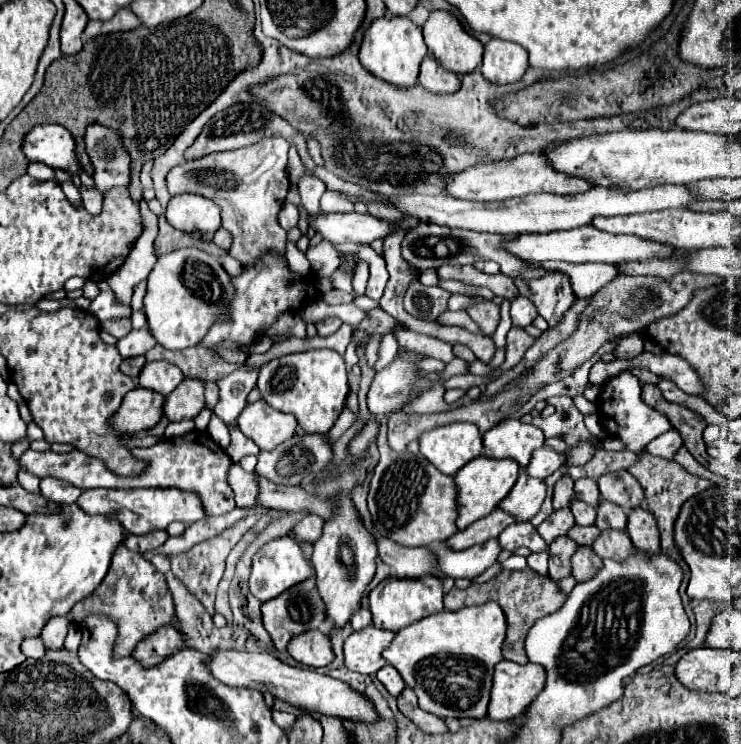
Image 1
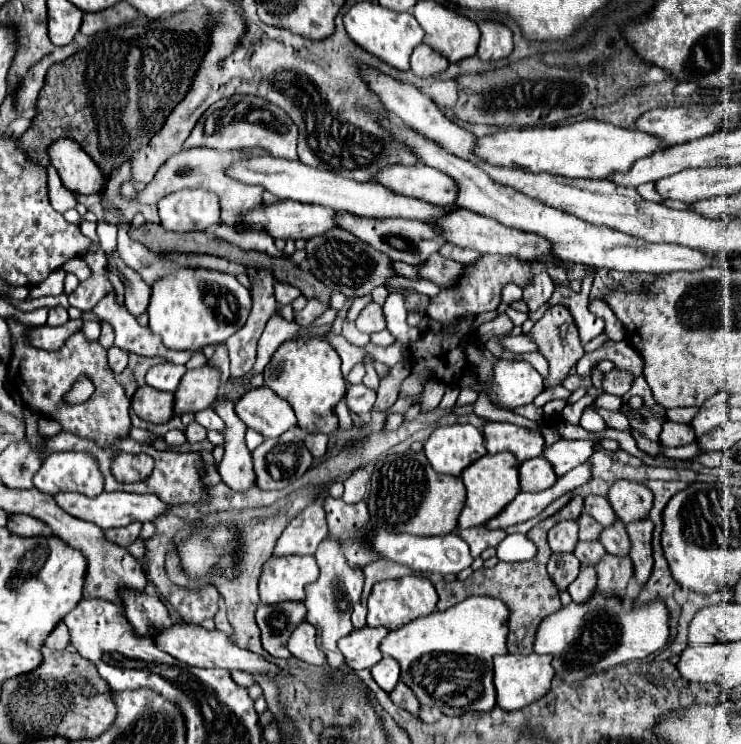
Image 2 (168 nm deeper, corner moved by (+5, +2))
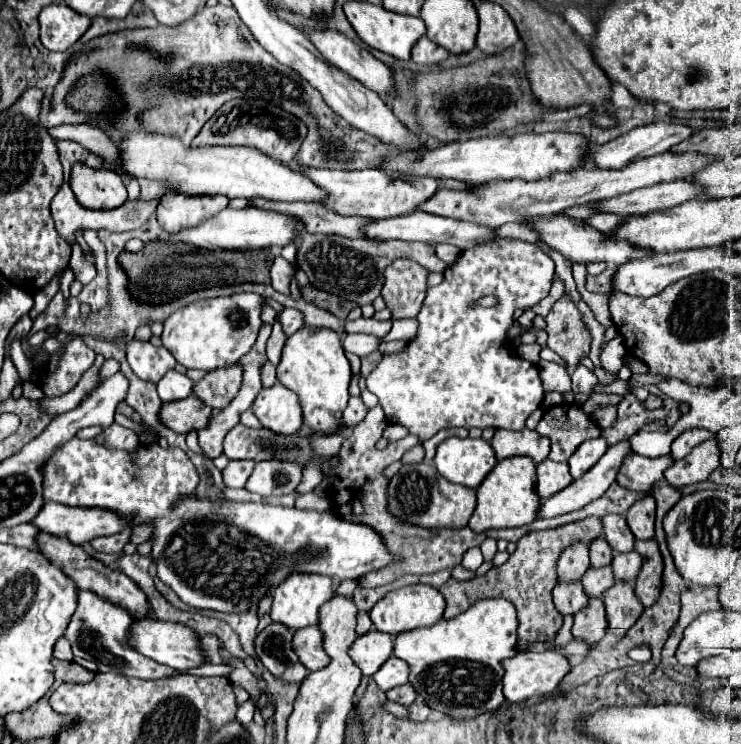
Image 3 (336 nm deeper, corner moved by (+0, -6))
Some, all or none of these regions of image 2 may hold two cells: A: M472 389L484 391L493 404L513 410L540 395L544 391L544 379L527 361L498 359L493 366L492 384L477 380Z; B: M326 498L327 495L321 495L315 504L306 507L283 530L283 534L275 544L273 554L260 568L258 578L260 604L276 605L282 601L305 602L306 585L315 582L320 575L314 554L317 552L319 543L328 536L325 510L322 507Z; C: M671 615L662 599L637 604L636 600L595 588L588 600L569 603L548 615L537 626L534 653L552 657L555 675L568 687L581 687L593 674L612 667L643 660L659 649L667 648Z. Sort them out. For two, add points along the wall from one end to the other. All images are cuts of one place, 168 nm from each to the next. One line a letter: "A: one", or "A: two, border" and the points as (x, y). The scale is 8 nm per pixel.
A: one
B: two, border (273, 554), (298, 553), (313, 555)
C: one

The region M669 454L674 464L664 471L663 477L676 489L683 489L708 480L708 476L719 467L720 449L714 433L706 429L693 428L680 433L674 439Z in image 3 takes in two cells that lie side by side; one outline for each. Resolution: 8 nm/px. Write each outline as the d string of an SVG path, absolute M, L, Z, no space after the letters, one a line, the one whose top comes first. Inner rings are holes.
M701 428L687 429L674 439L669 454L674 462L679 461L679 459L684 459L686 455L692 452L694 447L713 438L715 438L715 435L712 431Z
M709 439L694 447L684 459L674 462L663 473L664 479L676 489L708 480L708 476L719 467L720 449L716 439Z

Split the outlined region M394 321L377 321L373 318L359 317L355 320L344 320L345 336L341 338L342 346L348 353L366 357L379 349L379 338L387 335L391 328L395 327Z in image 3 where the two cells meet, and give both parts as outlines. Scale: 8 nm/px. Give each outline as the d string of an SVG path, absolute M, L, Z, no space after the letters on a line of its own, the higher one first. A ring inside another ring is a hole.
M359 317L355 320L344 320L344 332L345 334L356 334L356 333L364 333L364 334L372 334L376 337L382 338L384 335L387 335L391 328L395 327L394 321L377 321L373 318L364 318Z
M364 333L345 334L341 341L345 351L358 355L360 358L366 357L376 349L379 349L381 343L379 337Z

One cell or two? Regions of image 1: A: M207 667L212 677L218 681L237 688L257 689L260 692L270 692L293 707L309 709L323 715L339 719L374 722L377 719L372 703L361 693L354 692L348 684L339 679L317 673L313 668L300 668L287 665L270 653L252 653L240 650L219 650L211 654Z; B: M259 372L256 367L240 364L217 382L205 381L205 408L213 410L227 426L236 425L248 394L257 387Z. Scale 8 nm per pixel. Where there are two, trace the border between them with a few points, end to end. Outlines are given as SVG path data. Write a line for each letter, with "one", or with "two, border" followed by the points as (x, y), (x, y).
A: one
B: two, border (217, 382), (219, 401), (213, 407), (213, 410)

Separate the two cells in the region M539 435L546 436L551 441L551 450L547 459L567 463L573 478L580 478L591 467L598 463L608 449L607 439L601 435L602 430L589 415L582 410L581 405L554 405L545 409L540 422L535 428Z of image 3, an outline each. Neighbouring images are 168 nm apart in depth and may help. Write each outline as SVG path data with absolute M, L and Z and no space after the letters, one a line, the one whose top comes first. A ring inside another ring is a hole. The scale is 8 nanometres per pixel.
M572 403L546 408L535 430L551 441L547 459L567 463L580 444L597 438L603 429L584 413L581 405Z
M602 435L580 444L580 447L576 449L576 452L567 461L573 478L582 477L591 467L594 467L599 459L602 458L602 455L606 453L608 446L607 439Z

